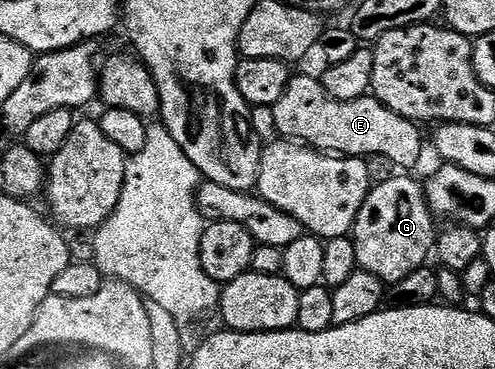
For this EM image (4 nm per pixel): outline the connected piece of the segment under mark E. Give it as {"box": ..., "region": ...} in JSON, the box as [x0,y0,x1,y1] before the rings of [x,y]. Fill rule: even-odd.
{"box":[272,76,422,171],"region":[[[291,76],[284,95],[280,95],[280,103],[272,108],[279,138],[308,145],[323,153],[363,159],[387,157],[402,171],[410,171],[422,157],[422,133],[415,122],[396,115],[396,111],[388,111],[388,107],[372,95],[355,101],[334,101],[317,76]]]}

